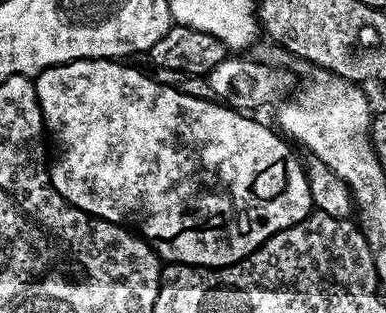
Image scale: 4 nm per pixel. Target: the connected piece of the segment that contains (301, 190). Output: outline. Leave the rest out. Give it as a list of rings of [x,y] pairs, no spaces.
[[[76,59],[70,63],[60,63],[57,67],[49,67],[36,76],[37,100],[41,106],[44,130],[50,140],[53,138],[61,146],[57,160],[54,163],[52,160],[49,167],[49,179],[53,182],[53,188],[71,205],[83,209],[83,213],[112,223],[125,225],[130,222],[128,219],[133,219],[132,226],[142,239],[151,244],[160,259],[169,265],[183,263],[186,267],[229,267],[238,263],[240,259],[247,258],[275,233],[309,218],[314,205],[302,160],[297,160],[296,153],[288,147],[290,144],[272,126],[264,127],[263,124],[249,119],[253,117],[248,114],[226,107],[220,101],[203,100],[177,92],[165,84],[160,84],[153,79],[152,74],[146,73],[136,65],[128,67],[127,64],[128,62],[115,59]]]

